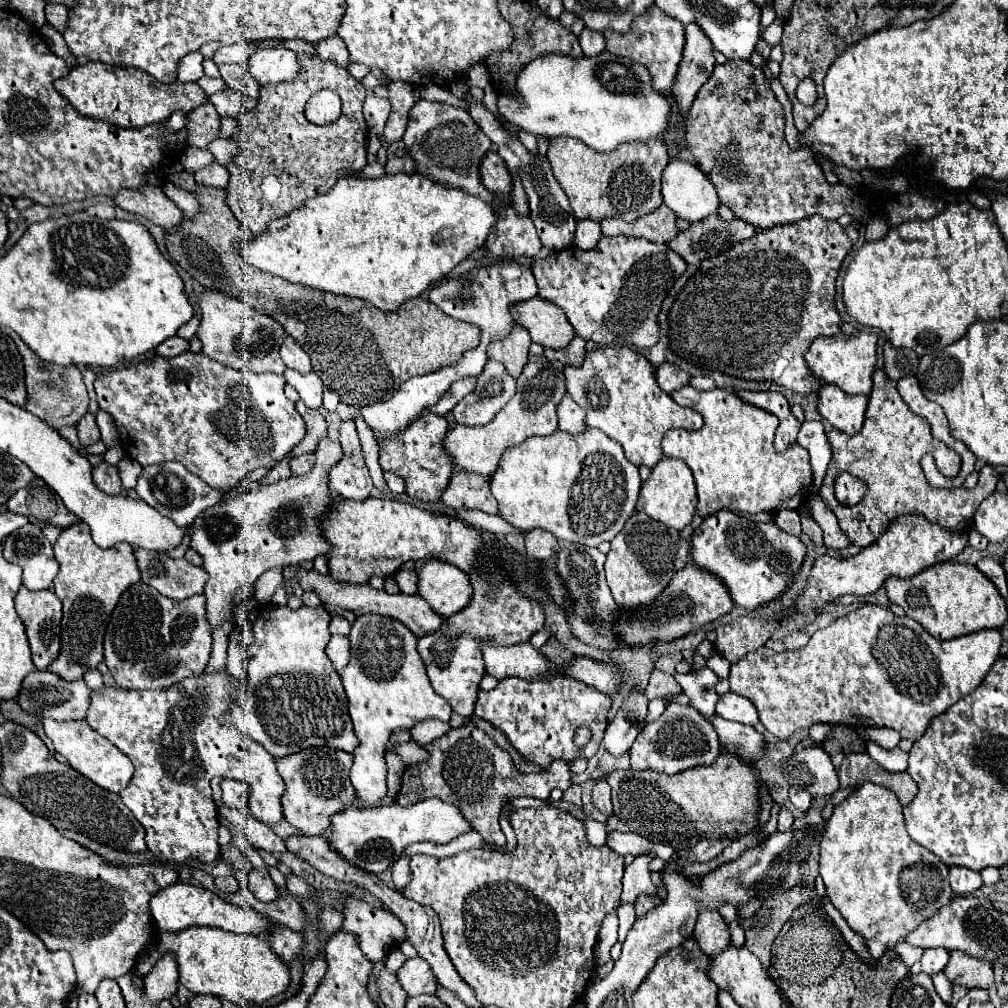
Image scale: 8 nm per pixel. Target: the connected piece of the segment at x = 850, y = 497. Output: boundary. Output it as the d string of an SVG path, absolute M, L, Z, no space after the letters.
M840 473L836 477L836 483L834 483L834 493L836 493L836 499L842 503L842 505L856 505L864 499L864 493L866 493L866 483L850 473Z

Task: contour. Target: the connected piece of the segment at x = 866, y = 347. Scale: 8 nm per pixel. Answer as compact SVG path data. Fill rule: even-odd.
M856 331L852 335L818 337L804 355L812 375L822 383L834 383L848 395L868 395L872 389L872 371L876 369L876 333Z

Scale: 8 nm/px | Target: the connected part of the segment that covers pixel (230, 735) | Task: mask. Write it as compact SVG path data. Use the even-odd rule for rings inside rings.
M204 669L202 673L186 677L178 685L172 685L162 691L136 691L122 687L104 687L102 691L90 691L90 707L84 721L96 733L112 741L134 763L134 777L130 785L120 793L120 797L146 829L146 847L162 863L186 863L188 859L210 863L220 857L218 809L210 793L210 779L218 777L218 763L250 763L250 767L244 767L238 777L250 785L252 815L268 825L282 821L280 795L284 793L284 781L282 777L278 777L274 757L248 733L238 733L230 719L230 713L234 711L236 703L240 703L242 693L244 683L236 681L226 669L218 673L208 673Z

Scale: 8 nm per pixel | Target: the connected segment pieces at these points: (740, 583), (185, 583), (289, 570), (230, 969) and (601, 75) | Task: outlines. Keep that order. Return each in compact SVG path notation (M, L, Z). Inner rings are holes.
M718 511L714 517L706 517L694 531L692 545L694 563L718 575L726 583L732 601L748 611L782 597L806 557L806 545L800 537L782 531L776 523L754 523L732 511Z
M136 549L142 581L162 595L182 601L204 591L206 571L190 565L186 559L172 559L166 553L150 553Z
M284 567L284 577L286 577L286 587L294 587L294 583L298 581L304 591L314 591L320 597L322 603L338 605L338 607L348 609L348 611L358 613L358 615L362 615L362 613L380 613L380 615L394 617L394 619L402 621L416 637L432 633L434 629L438 629L444 623L444 619L436 617L436 613L430 609L430 605L426 605L426 601L422 601L422 597L418 597L418 595L404 595L404 593L390 595L384 589L376 591L370 585L338 583L330 575L320 575L318 571L304 571L300 567L298 569L296 567Z
M192 927L182 933L160 933L156 945L142 957L136 973L146 975L150 965L170 949L174 949L180 967L180 983L194 995L214 995L238 1005L258 1005L286 991L290 985L286 963L272 951L266 939L238 935L216 927Z
M608 51L580 59L564 53L540 55L518 71L512 93L514 97L498 99L498 111L510 123L534 135L566 135L602 153L626 141L662 139L668 127L670 103L652 89L646 67Z

